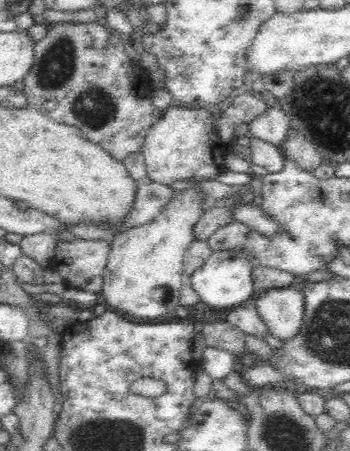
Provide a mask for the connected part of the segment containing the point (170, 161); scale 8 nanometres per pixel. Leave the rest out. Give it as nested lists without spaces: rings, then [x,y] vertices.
[[[177,103],[168,105],[147,130],[141,146],[148,177],[169,185],[191,177],[212,180],[216,174],[225,171],[225,149],[215,129],[216,119],[217,109],[214,108],[187,107]]]

